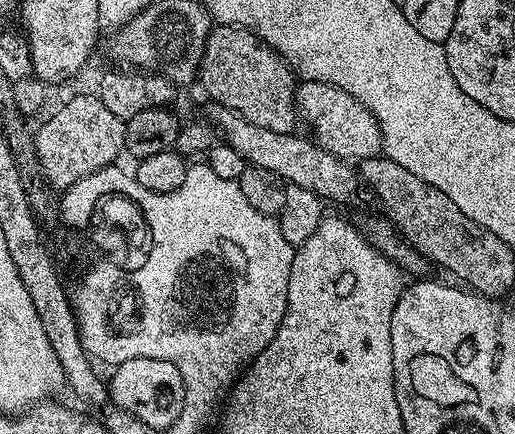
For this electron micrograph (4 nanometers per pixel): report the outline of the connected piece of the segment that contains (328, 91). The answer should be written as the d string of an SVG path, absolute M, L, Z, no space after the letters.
M302 80L297 86L297 111L300 120L313 128L312 140L350 162L364 162L378 156L383 150L383 135L375 115L371 115L371 111L367 111L367 107L355 95L343 91L343 87L322 81Z

